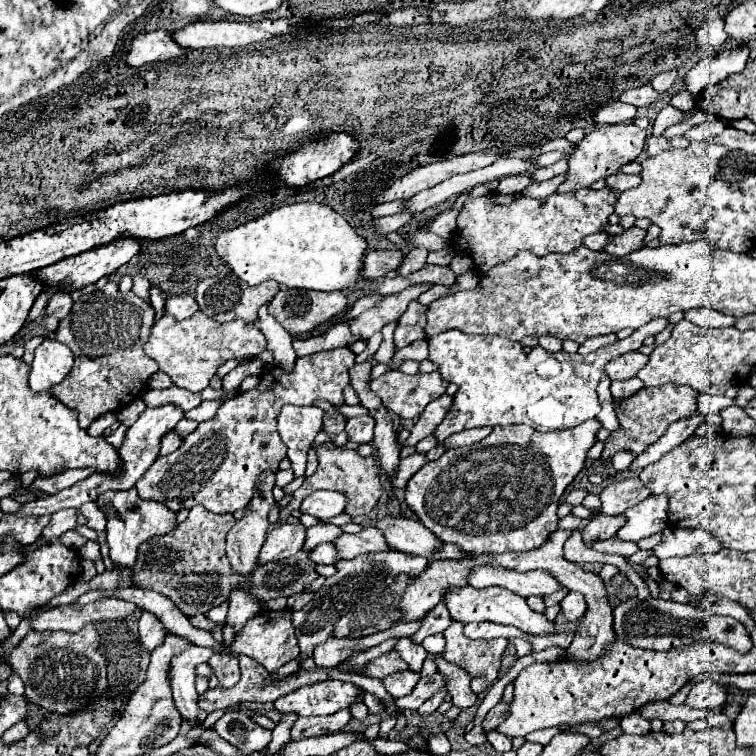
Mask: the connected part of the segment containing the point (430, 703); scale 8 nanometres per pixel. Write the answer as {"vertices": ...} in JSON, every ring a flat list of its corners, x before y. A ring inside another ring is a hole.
{"vertices":[[440,689,440,691,438,691,438,693,434,693,428,701,424,701,424,703,422,703,422,707,418,709,418,713,420,713,420,715,434,713,434,711,440,707,440,703,444,701,444,697,446,697,446,689]]}

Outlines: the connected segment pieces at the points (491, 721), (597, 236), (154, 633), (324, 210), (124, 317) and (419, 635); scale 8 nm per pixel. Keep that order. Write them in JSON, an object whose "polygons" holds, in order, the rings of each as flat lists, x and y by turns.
{"polygons":[[[500,701,500,703,494,705,494,707,488,711,488,715,484,717,484,721,482,721,482,729,484,729,484,733,496,729,506,717,508,717,508,703,502,703,502,701]],[[594,233,594,235,588,235,584,241,582,241,582,245,584,247,588,247,588,249,604,249,604,243,608,241,608,239,612,239,610,235,606,235,606,233]],[[142,611,142,617,140,617,138,623,140,623,140,639,142,639,142,645,148,651,154,651,160,643,164,643,166,629,160,623,160,619,156,619,156,615,152,615,148,611]],[[318,203,286,205,246,225,220,231,212,247,224,265,248,285,274,279,286,287,314,291,342,291,354,285,360,279,360,259,366,255,366,239,342,215]],[[108,281,100,289,94,289,88,297,78,299,72,305,72,311,60,319,54,339,72,349,74,367,62,383,50,389,50,393,70,409,78,411,82,429,100,415,118,411,138,399,148,377,158,371,156,361,148,359,142,349,150,337,152,323,152,305,134,295,134,291,122,293,114,281]],[[438,603,424,619,422,619,422,627,416,631,414,637,410,637,414,643,422,643,424,637,434,635,434,633,442,633,448,625,452,623,448,609,444,607,444,603]]]}

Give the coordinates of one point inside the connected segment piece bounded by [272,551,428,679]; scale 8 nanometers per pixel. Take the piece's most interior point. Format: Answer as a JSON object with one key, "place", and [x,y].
{"place":[373,572]}

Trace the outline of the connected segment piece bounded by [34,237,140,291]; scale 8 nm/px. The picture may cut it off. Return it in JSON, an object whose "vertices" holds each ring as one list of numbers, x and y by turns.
{"vertices":[[124,237,124,239,118,239,118,241,112,241,108,245,100,245,100,247,94,247,90,251,84,251,82,255,74,255,74,257,66,257,50,267,44,267,40,271,36,271,34,275,38,279,44,281,44,287,50,287,54,283,66,283,66,291,74,291,74,289,82,289,86,285,92,285,96,283,98,279,102,279,104,275,112,275,118,267,126,265,136,253,140,251,140,243,136,237]]}

